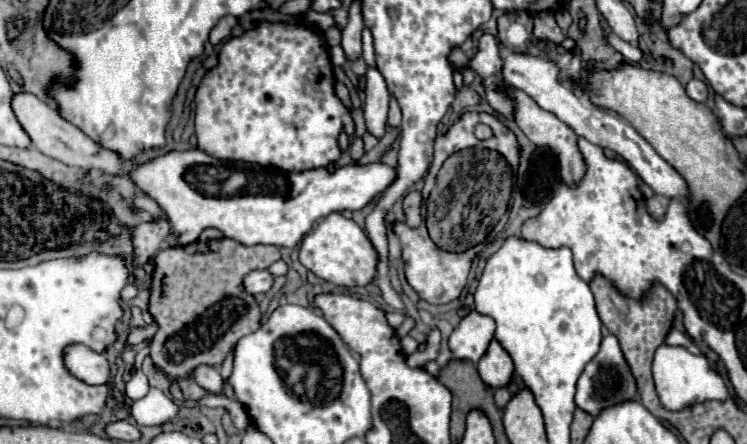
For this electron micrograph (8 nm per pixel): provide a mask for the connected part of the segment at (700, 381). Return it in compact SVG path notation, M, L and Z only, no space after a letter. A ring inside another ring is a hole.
M662 343L656 349L656 355L652 361L652 376L656 383L660 403L670 411L680 411L680 409L686 409L690 405L696 405L696 403L708 401L708 399L724 401L730 395L724 379L708 365L706 357L692 355L684 347L670 347L670 345Z

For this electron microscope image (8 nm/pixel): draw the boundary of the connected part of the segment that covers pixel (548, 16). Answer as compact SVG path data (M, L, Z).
M542 11L534 17L534 37L548 39L548 41L554 41L554 43L562 43L566 39L566 33L556 25L552 13Z

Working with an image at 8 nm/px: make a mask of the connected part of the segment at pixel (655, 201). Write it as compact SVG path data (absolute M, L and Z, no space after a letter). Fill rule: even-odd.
M654 195L652 199L648 199L648 213L654 217L654 219L662 219L666 209L668 209L668 203L670 199L664 197L664 195Z

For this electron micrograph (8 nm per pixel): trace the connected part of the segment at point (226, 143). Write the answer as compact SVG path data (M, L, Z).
M262 23L252 31L246 31L240 37L232 37L222 45L220 51L220 63L216 69L210 69L206 77L202 79L202 85L196 93L196 137L198 137L198 149L206 151L208 155L216 155L218 159L236 159L236 161L248 161L248 163L260 163L260 165L272 165L280 167L282 171L306 171L306 169L318 169L334 163L340 157L338 147L338 135L340 131L346 131L348 135L354 133L354 123L350 119L350 111L340 103L340 99L334 93L334 73L328 59L326 43L322 39L322 33L318 29L312 29L308 25L282 25L282 23Z

